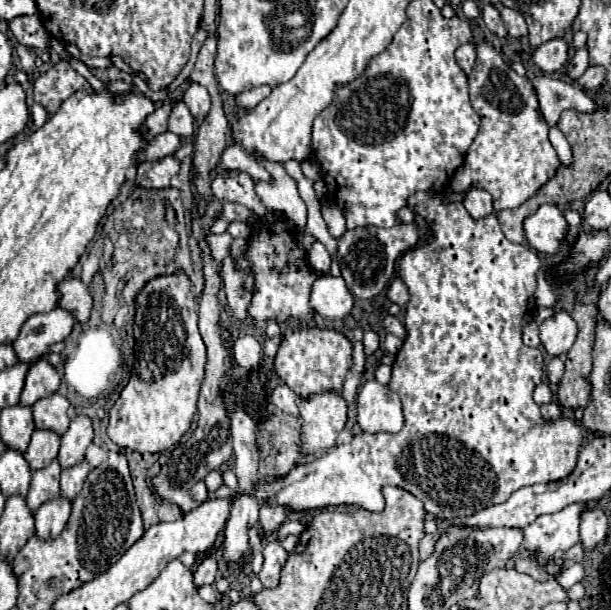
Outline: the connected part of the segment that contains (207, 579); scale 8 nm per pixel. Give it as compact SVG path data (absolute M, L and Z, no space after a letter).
M203 559L199 567L195 569L195 583L197 585L211 585L215 581L217 573L217 561L215 559Z

